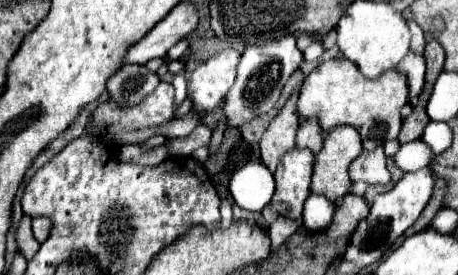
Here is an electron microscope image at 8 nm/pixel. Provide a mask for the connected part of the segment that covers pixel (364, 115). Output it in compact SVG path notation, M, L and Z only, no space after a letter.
M334 58L320 62L320 66L306 76L300 88L296 110L302 118L318 118L318 124L324 132L330 132L342 124L356 128L364 142L364 150L374 150L398 136L402 124L400 110L406 102L408 82L406 76L398 70L388 70L386 74L368 80L362 78L354 62L346 58Z

